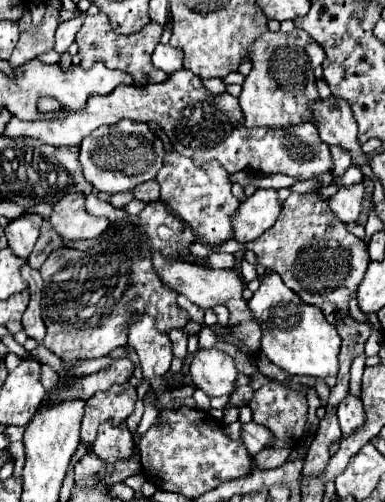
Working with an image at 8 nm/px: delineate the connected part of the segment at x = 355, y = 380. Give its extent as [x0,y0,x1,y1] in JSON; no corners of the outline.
[349,354,366,397]

